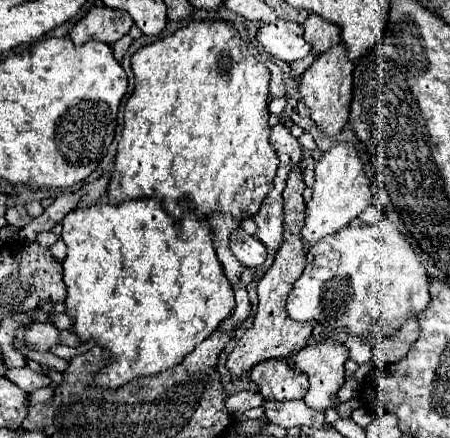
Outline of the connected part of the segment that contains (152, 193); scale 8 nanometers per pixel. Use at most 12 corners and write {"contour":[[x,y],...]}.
{"contour":[[231,21],[131,57],[109,203],[253,217],[269,69]]}

